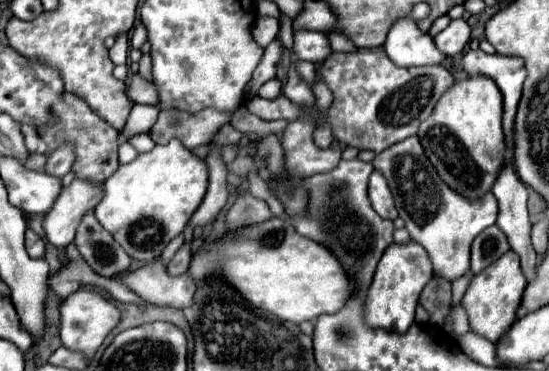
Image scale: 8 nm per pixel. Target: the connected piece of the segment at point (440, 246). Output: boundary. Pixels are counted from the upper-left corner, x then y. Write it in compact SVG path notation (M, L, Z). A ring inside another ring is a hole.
M413 135L405 141L387 147L385 151L373 157L373 167L381 171L391 187L395 197L395 205L399 217L405 221L405 229L409 231L411 239L421 243L433 263L433 271L453 281L469 271L469 247L473 239L487 227L495 225L497 221L497 199L493 193L485 193L479 199L467 199L453 191L433 169L425 151L419 143L419 137Z

